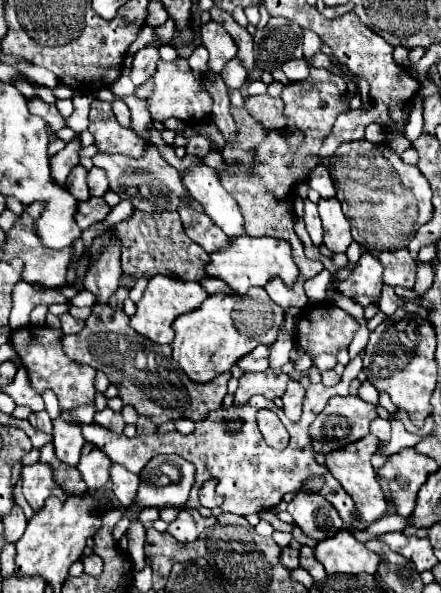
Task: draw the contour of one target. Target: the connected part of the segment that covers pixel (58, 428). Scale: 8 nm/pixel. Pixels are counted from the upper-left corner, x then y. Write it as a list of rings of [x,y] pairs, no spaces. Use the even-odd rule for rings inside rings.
[[[61,417],[53,419],[53,445],[55,455],[61,463],[67,463],[75,467],[81,457],[81,449],[85,445],[85,439],[81,435],[81,427],[65,423]]]

